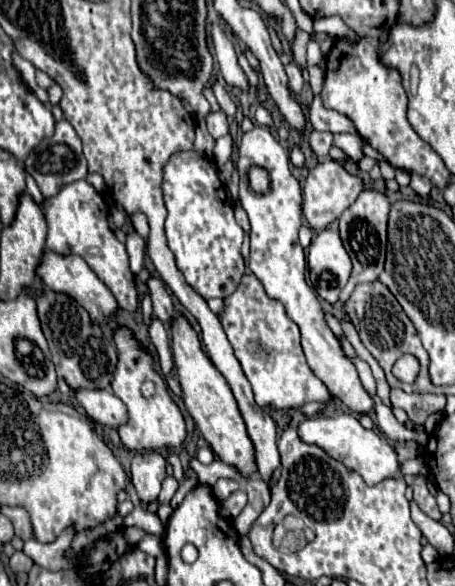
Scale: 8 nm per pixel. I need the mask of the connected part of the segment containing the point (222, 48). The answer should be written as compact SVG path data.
M212 27L212 37L214 37L214 51L216 51L216 61L220 65L220 73L224 77L224 81L228 85L236 85L244 91L248 91L248 79L244 75L244 71L238 65L236 59L236 51L234 45L230 43L230 39L222 33L220 27Z

